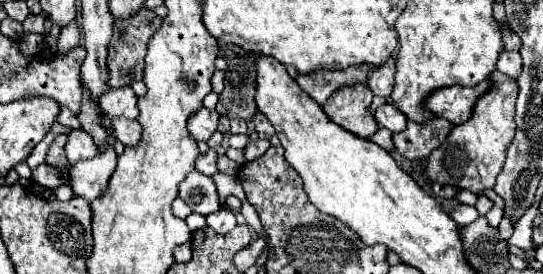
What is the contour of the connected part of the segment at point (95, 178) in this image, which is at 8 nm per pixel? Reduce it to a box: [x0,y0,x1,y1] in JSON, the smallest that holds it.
[71,107,117,201]

